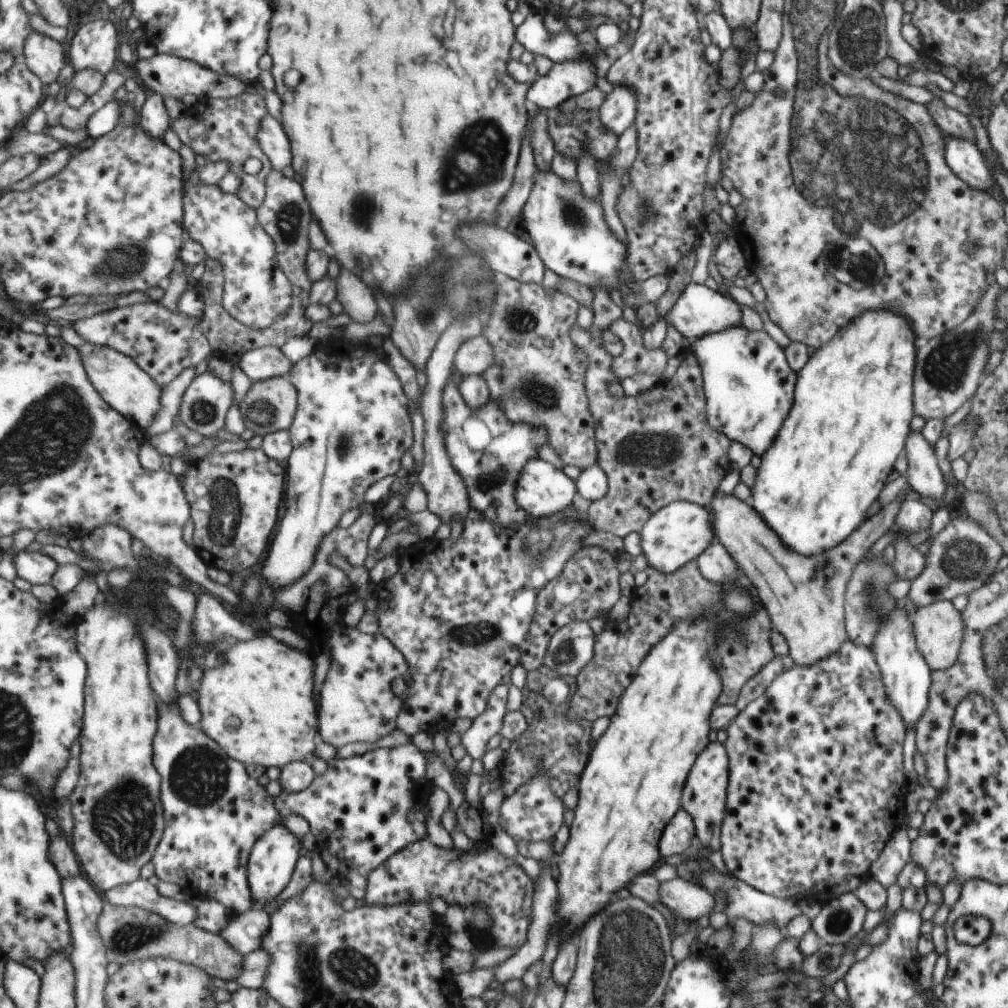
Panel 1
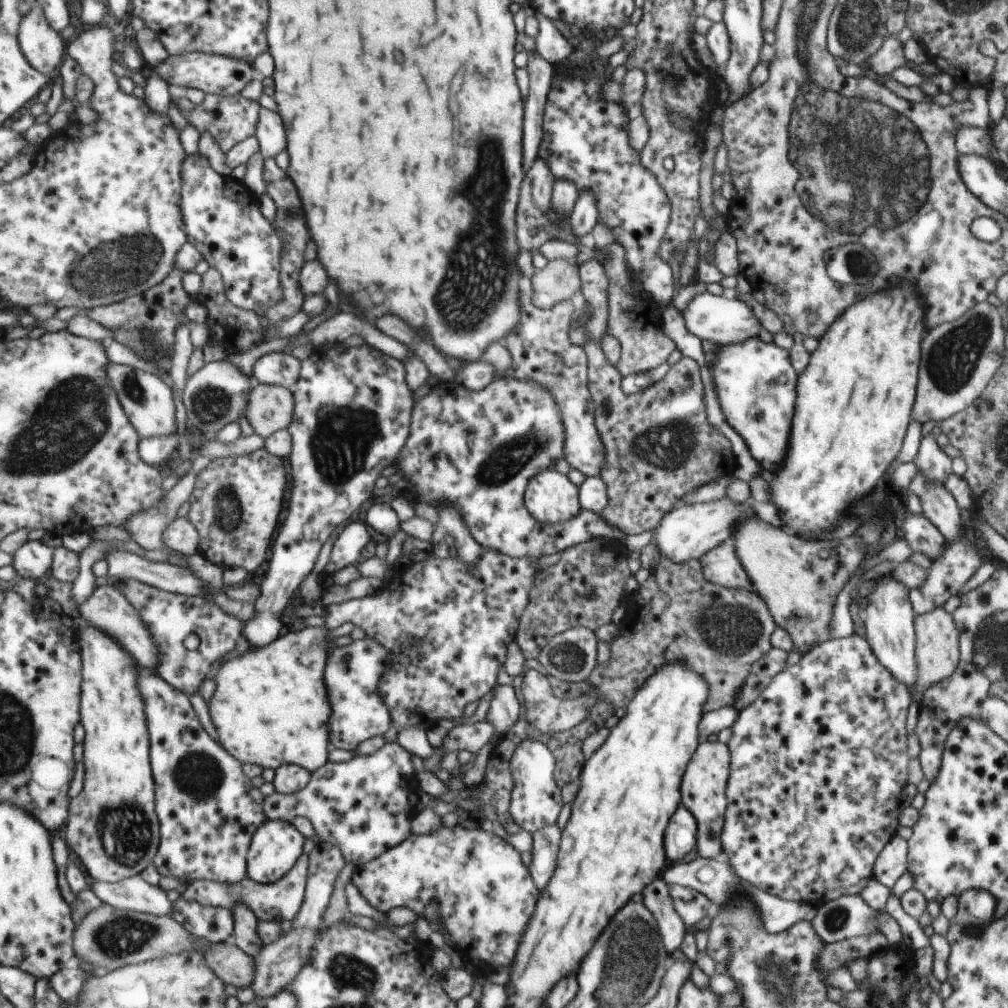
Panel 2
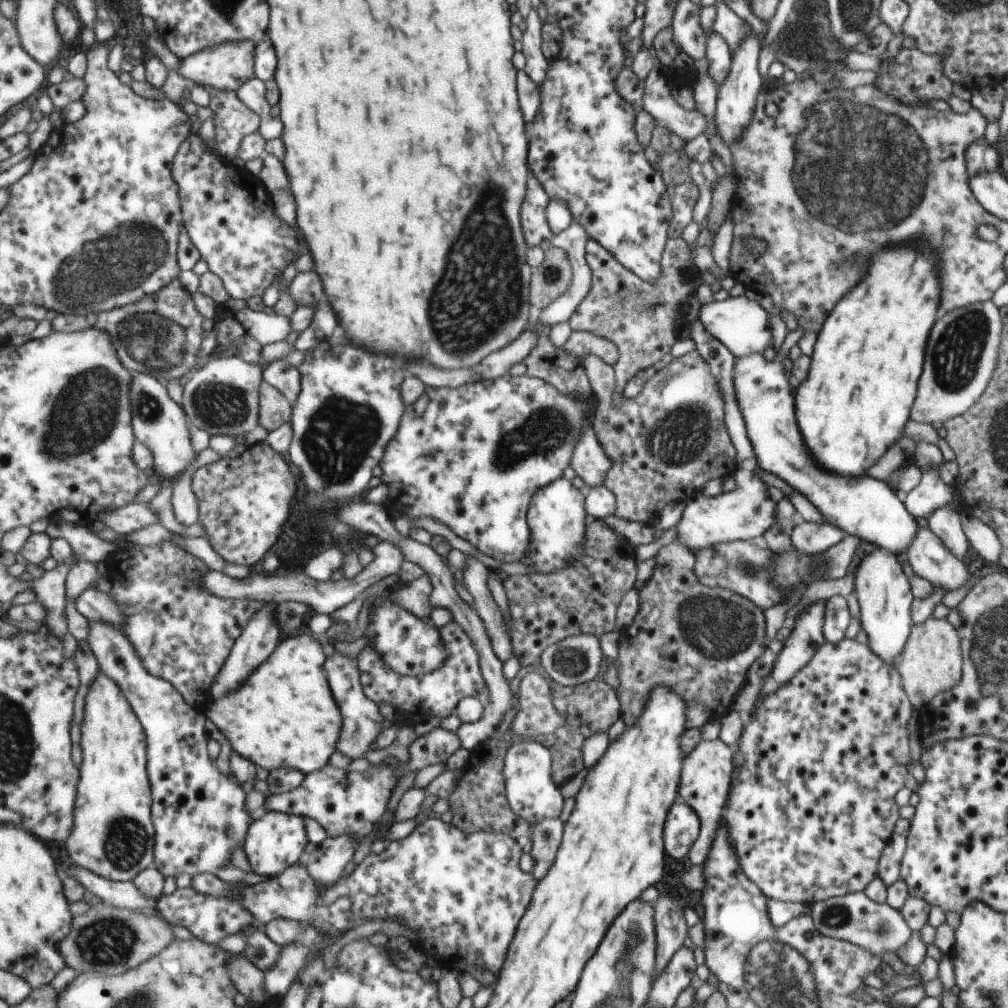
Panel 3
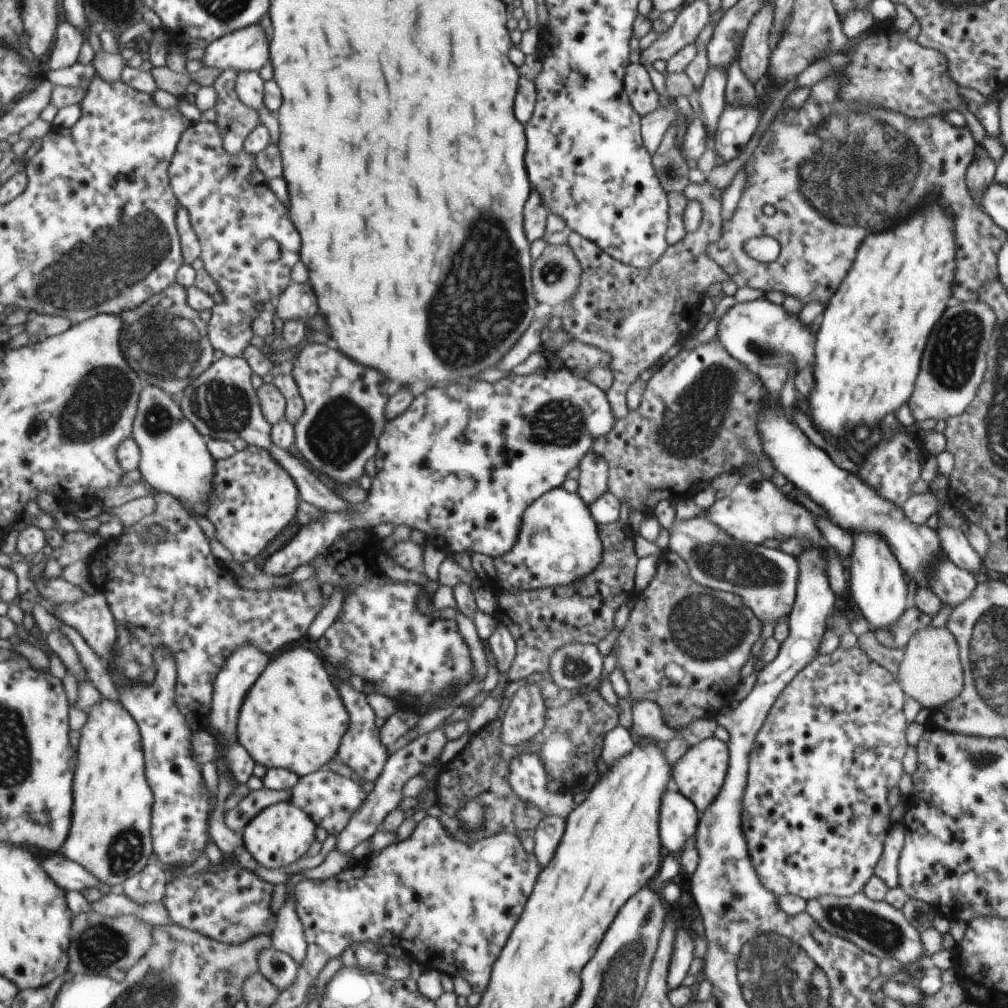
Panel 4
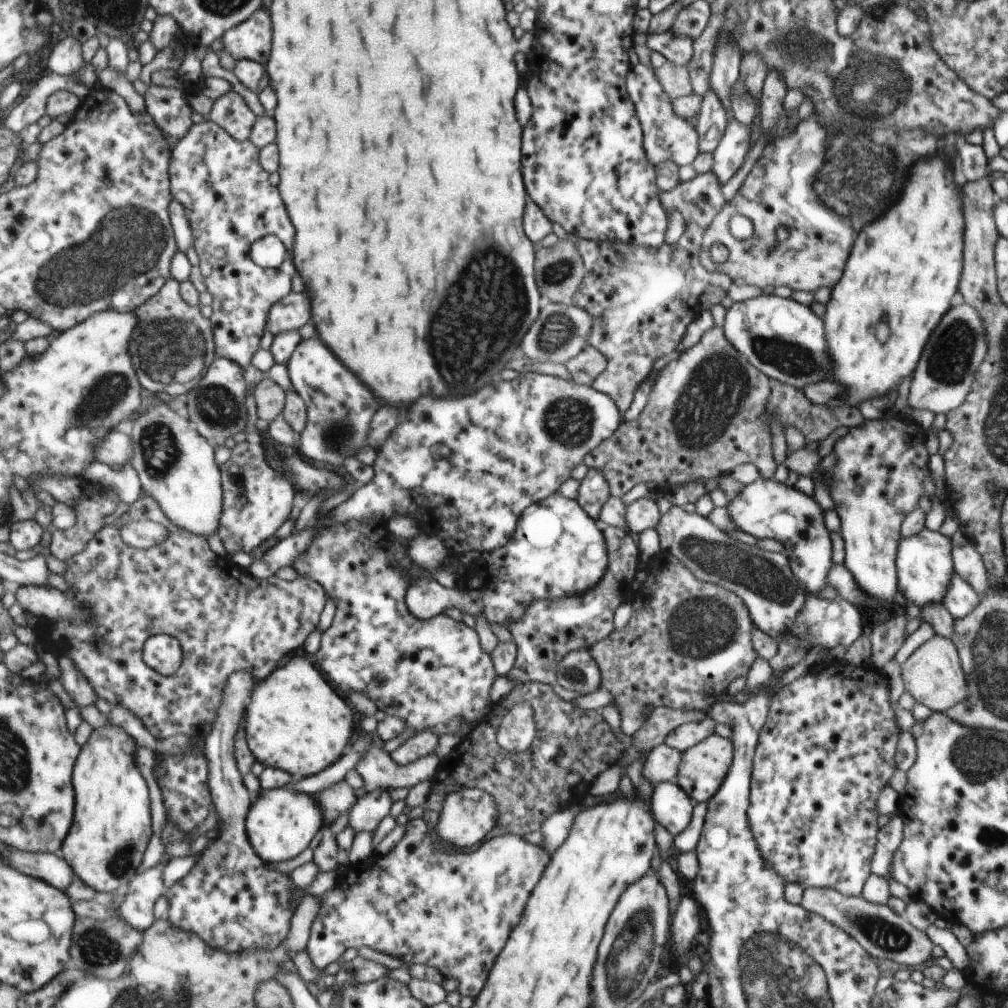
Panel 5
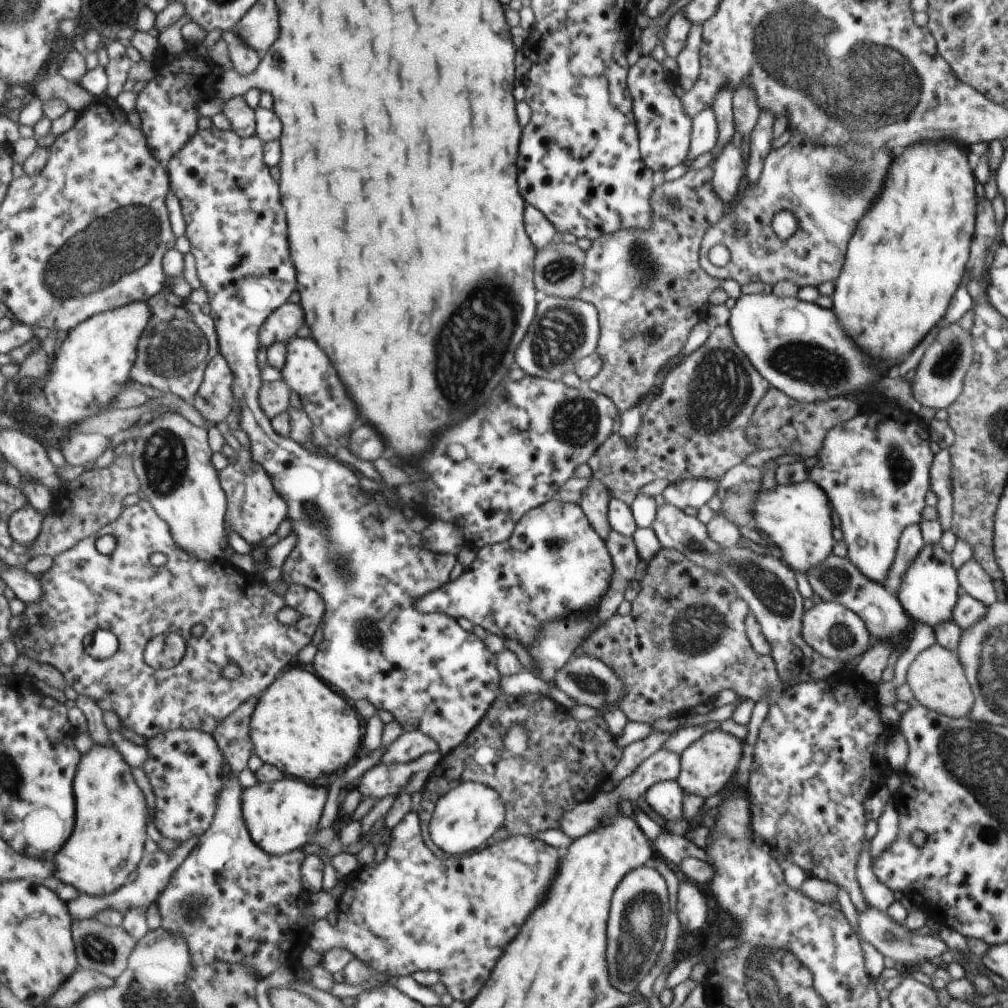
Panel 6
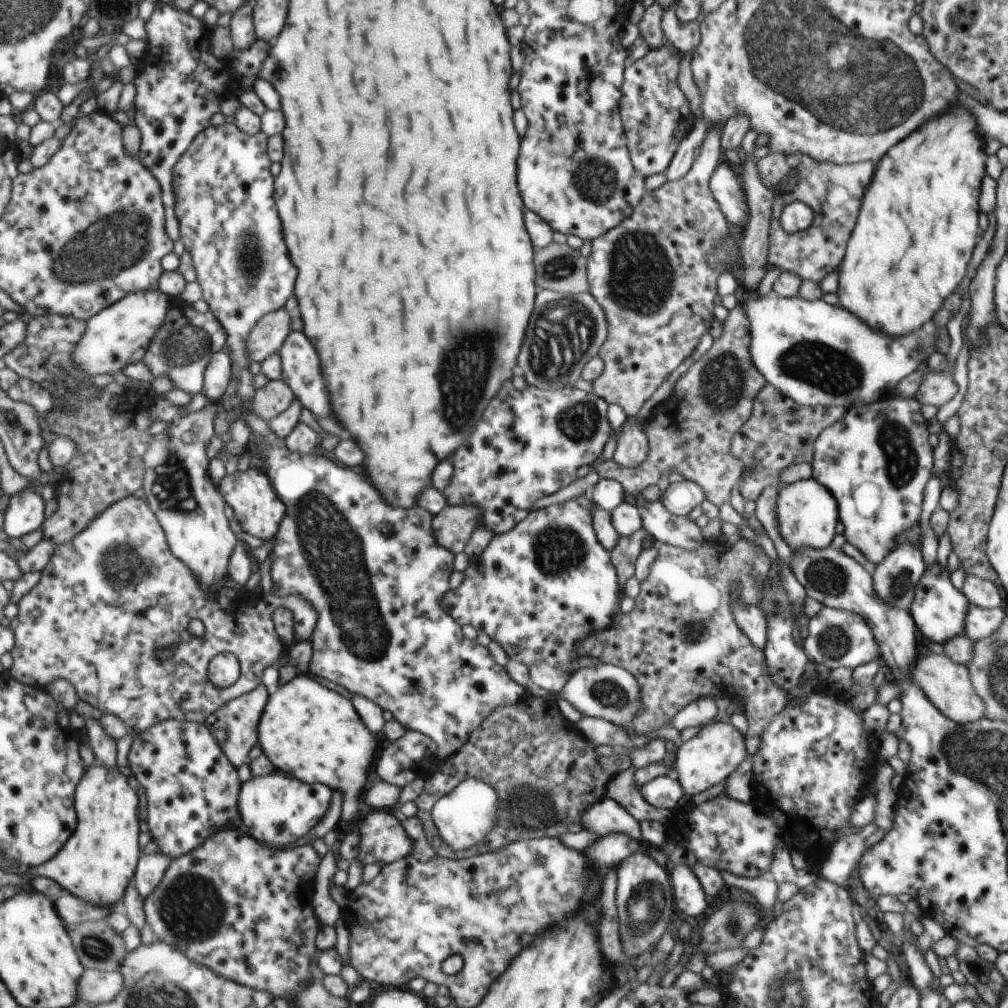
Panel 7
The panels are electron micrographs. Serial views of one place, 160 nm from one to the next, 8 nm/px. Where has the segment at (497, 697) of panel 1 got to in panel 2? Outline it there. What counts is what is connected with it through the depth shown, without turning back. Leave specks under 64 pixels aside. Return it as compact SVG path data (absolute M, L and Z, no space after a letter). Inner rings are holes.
M485 719L471 725L457 725L447 732L440 747L443 754L466 750L474 756L481 746L489 743L492 734L494 728Z

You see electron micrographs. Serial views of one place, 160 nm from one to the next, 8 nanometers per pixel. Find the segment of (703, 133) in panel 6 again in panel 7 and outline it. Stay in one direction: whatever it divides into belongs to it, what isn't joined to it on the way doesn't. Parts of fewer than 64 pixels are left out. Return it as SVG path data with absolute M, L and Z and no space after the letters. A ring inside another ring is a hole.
M695 118L693 129L678 146L674 158L665 172L667 181L675 181L676 179L682 178L689 171L693 160L698 155L696 151L702 145L709 127L710 125L705 123L702 118Z

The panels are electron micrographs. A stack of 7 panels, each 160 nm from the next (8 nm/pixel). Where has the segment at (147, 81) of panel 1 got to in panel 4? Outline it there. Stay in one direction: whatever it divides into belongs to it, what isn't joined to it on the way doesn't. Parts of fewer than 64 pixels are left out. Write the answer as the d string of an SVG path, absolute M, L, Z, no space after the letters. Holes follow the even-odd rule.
M251 25L212 42L201 60L221 71L258 71L270 63L270 41L266 28Z

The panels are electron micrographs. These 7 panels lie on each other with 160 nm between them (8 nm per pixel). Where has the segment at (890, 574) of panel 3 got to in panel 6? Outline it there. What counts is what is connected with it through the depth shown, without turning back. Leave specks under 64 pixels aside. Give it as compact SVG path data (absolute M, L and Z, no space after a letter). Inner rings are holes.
M861 410L856 414L854 418L844 421L840 425L833 426L823 438L820 450L816 455L817 460L813 467L807 471L808 480L817 484L822 491L826 492L827 499L830 500L830 506L834 508L835 514L839 517L839 524L841 534L843 535L842 541L846 545L846 558L863 574L865 579L874 581L879 585L882 585L889 566L893 562L895 552L898 546L898 539L905 526L909 524L919 524L922 514L919 514L923 509L923 498L925 498L925 492L929 490L929 464L931 464L931 450L929 450L929 438L927 438L927 432L923 426L919 426L919 422L915 420L895 420L895 418L889 418L889 414L881 414L881 412L873 412L873 414L866 414L865 410Z

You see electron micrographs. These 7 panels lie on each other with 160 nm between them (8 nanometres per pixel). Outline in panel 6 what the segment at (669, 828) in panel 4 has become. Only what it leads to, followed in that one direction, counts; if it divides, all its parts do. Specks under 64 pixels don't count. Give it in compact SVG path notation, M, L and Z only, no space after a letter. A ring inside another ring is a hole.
M660 781L653 784L642 796L664 821L682 818L681 808L684 791L676 781ZM662 830L661 834L653 840L655 853L665 858L666 864L679 865L685 858L692 857L699 861L709 863L710 859L703 849L696 848L688 842L685 836L678 836Z

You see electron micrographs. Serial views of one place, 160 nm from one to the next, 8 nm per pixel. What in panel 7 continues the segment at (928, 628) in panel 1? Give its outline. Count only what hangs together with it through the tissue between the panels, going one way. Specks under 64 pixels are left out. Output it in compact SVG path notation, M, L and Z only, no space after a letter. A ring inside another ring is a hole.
M930 653L917 658L910 668L910 677L911 682L926 695L930 703L952 722L965 725L979 721L983 716L983 702L969 682L965 665L955 663L944 654Z

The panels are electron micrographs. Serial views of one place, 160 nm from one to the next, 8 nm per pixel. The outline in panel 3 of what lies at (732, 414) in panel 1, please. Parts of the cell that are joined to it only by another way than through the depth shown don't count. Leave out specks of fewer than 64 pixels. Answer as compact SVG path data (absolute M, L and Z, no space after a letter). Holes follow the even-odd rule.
M799 326L788 331L772 362L765 361L757 353L735 358L732 375L734 397L747 438L754 447L758 468L775 474L801 493L822 514L825 522L842 530L843 534L875 544L891 554L904 556L910 542L917 536L919 527L915 518L906 510L900 499L901 495L874 477L864 474L859 477L844 477L817 466L803 442L801 431L795 430L797 414L793 414L793 398L789 394L791 390L781 368L781 358L791 346L797 344L804 332Z

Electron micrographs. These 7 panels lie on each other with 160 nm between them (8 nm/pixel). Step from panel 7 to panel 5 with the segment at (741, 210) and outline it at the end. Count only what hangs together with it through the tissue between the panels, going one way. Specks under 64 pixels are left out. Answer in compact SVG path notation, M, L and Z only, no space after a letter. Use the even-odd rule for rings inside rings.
M735 120L727 122L723 134L712 152L711 172L725 184L741 168L749 150L749 132Z

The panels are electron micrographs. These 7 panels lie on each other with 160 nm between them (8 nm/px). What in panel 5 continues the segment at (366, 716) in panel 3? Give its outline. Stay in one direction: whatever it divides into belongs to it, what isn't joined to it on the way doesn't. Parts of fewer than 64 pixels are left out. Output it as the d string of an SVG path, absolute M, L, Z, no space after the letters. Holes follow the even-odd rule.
M377 732L371 733L370 737L372 746L355 768L369 793L379 789L388 792L398 788L409 789L422 780L430 780L442 764L430 754L411 761L409 766L399 766L385 752Z

